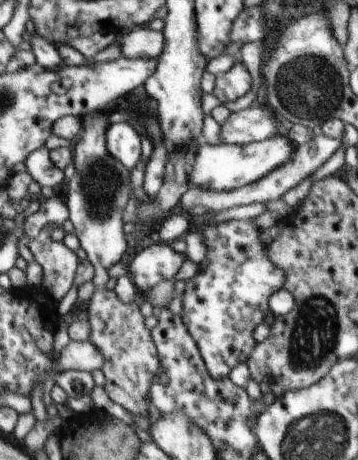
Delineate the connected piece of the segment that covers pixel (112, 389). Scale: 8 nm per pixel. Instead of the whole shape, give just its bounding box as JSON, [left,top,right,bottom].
[86,289,158,418]

